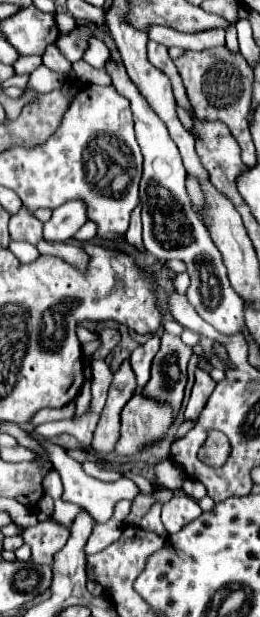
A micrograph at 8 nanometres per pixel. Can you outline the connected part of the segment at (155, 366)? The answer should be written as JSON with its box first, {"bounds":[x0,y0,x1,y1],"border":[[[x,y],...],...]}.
{"bounds":[142,330,192,414],"border":[[[164,330],[160,352],[154,356],[152,362],[152,378],[142,394],[154,400],[170,402],[176,414],[184,398],[184,386],[188,382],[186,366],[190,356],[192,356],[192,346],[186,346],[180,340],[180,336],[174,336]]]}

